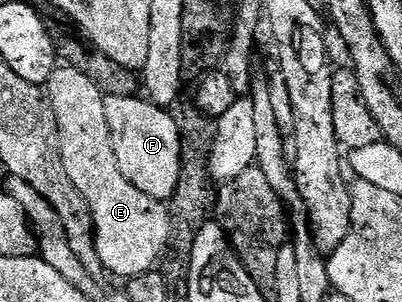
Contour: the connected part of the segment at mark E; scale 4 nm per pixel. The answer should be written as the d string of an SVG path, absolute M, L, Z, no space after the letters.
M57 65L46 83L46 93L54 108L54 116L58 120L60 133L60 155L62 168L66 168L66 176L70 184L88 201L92 213L92 233L96 236L96 251L100 257L101 267L105 271L117 274L121 280L127 280L146 273L159 263L160 256L166 248L166 240L170 236L170 216L167 205L159 198L146 196L146 192L138 192L134 184L122 176L118 169L118 160L114 160L114 144L110 140L110 128L106 124L105 95L78 68Z

